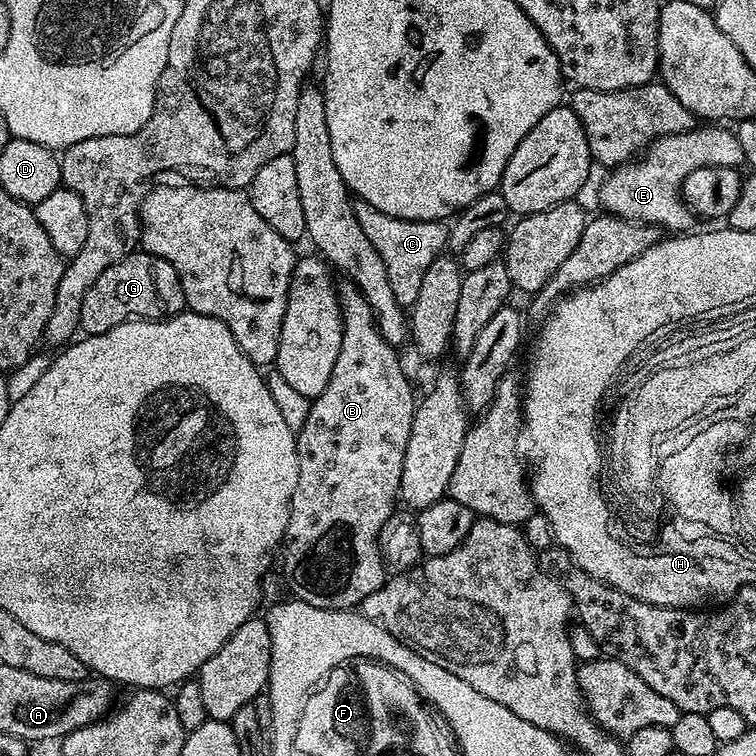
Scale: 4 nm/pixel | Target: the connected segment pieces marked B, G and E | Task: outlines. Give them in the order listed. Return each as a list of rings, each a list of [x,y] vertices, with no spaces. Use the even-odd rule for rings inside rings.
[[[351,282],[339,285],[338,295],[344,314],[344,329],[342,330],[342,350],[338,350],[338,362],[334,362],[334,370],[330,373],[330,382],[322,394],[318,394],[308,405],[306,422],[296,433],[296,449],[298,450],[298,486],[292,495],[292,509],[288,525],[284,531],[282,553],[284,552],[284,576],[292,587],[291,595],[302,604],[318,606],[319,608],[339,608],[341,610],[355,609],[374,590],[378,590],[386,579],[384,560],[380,557],[380,531],[382,526],[392,517],[398,504],[400,494],[400,479],[402,478],[402,458],[406,458],[406,442],[410,442],[410,426],[414,422],[418,396],[412,393],[412,384],[400,365],[397,349],[376,329],[376,316],[372,307],[362,298],[362,294]]]
[[[133,250],[122,257],[110,270],[102,270],[98,282],[86,290],[86,298],[82,298],[82,314],[80,315],[79,331],[97,336],[106,334],[106,330],[114,330],[114,326],[125,324],[127,320],[163,320],[165,317],[176,316],[185,311],[184,291],[180,285],[178,274],[166,258],[158,258],[143,250]]]
[[[716,124],[697,126],[690,131],[680,132],[677,135],[668,135],[652,141],[645,149],[644,155],[638,159],[622,164],[613,169],[604,180],[602,194],[600,195],[601,207],[613,216],[622,217],[624,220],[633,220],[636,223],[646,224],[657,229],[666,229],[672,234],[684,234],[691,231],[696,222],[694,211],[689,208],[681,192],[683,183],[694,170],[710,166],[739,167],[744,161],[742,148],[738,144],[735,133],[727,127]]]

